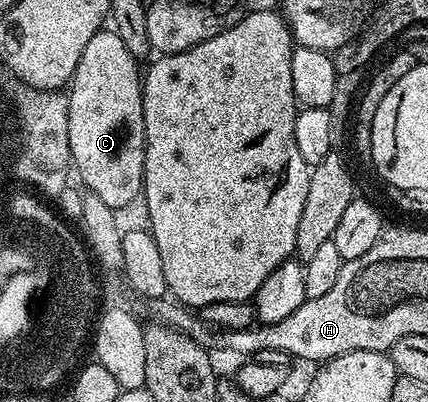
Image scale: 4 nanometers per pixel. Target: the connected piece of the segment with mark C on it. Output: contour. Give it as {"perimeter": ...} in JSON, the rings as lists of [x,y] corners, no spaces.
{"perimeter":[[[100,30],[88,38],[84,54],[74,71],[74,79],[68,85],[68,146],[73,171],[78,171],[85,191],[100,198],[104,206],[123,210],[134,199],[142,196],[142,175],[146,161],[146,123],[142,109],[142,81],[139,61],[124,46],[118,33],[113,30]]]}

